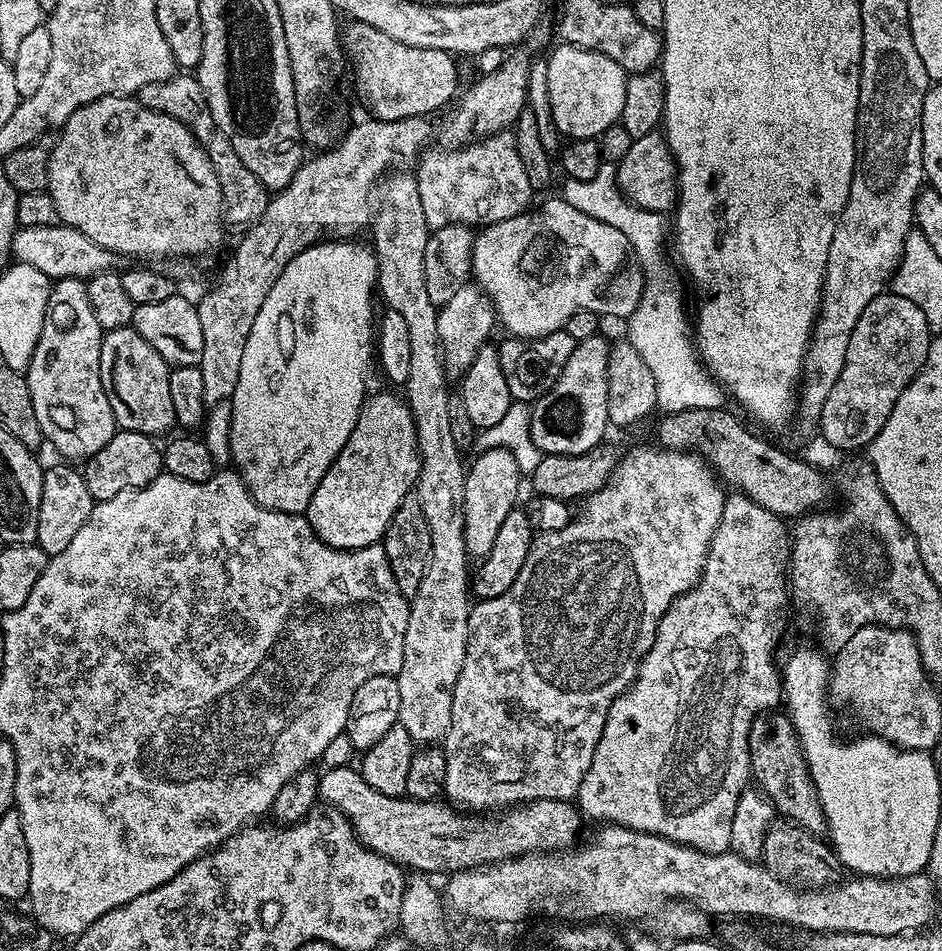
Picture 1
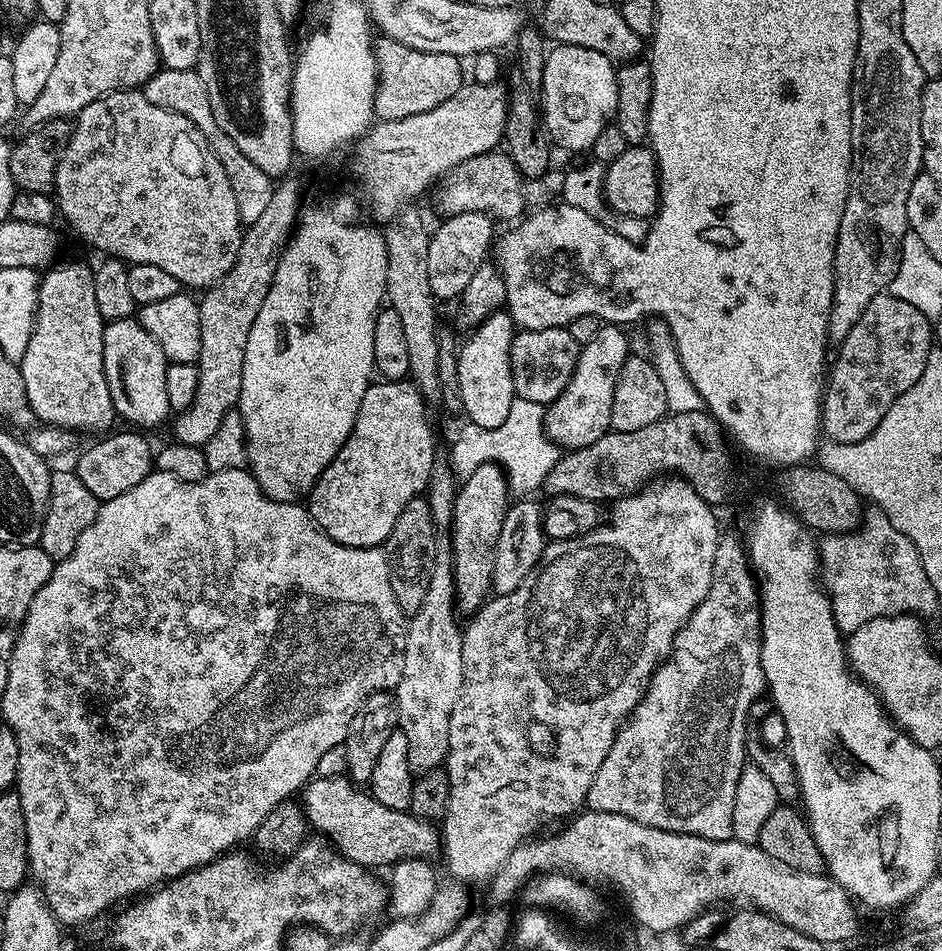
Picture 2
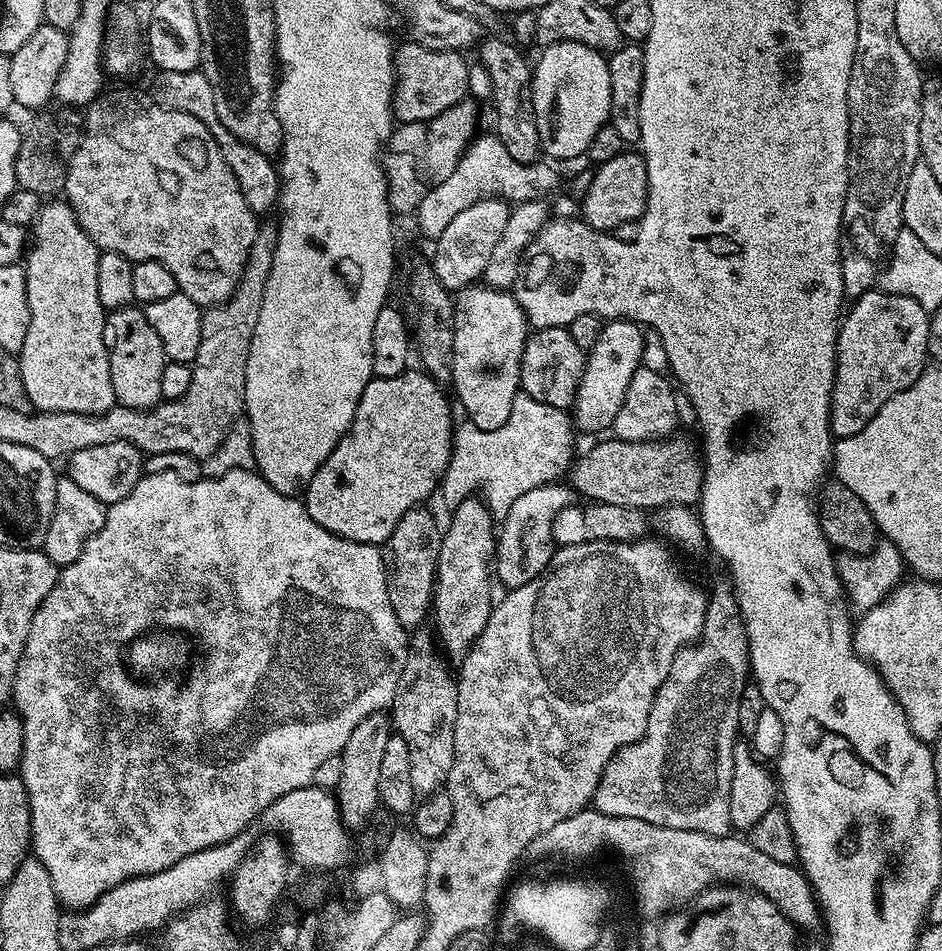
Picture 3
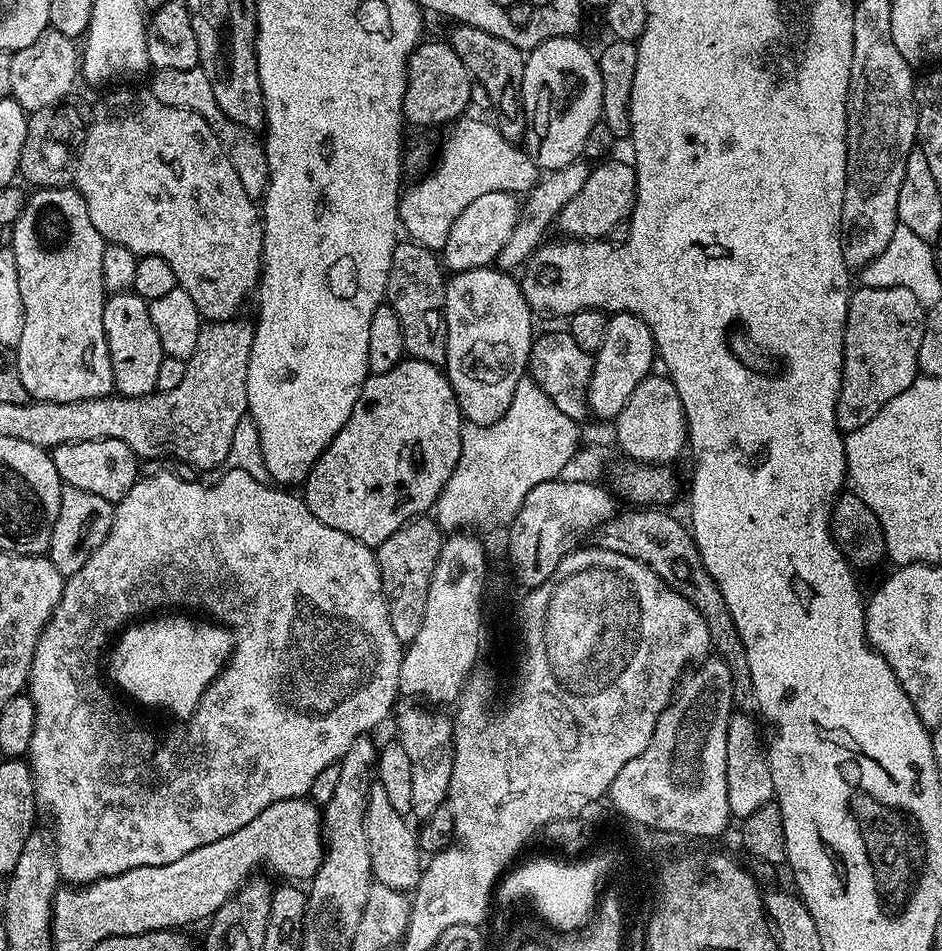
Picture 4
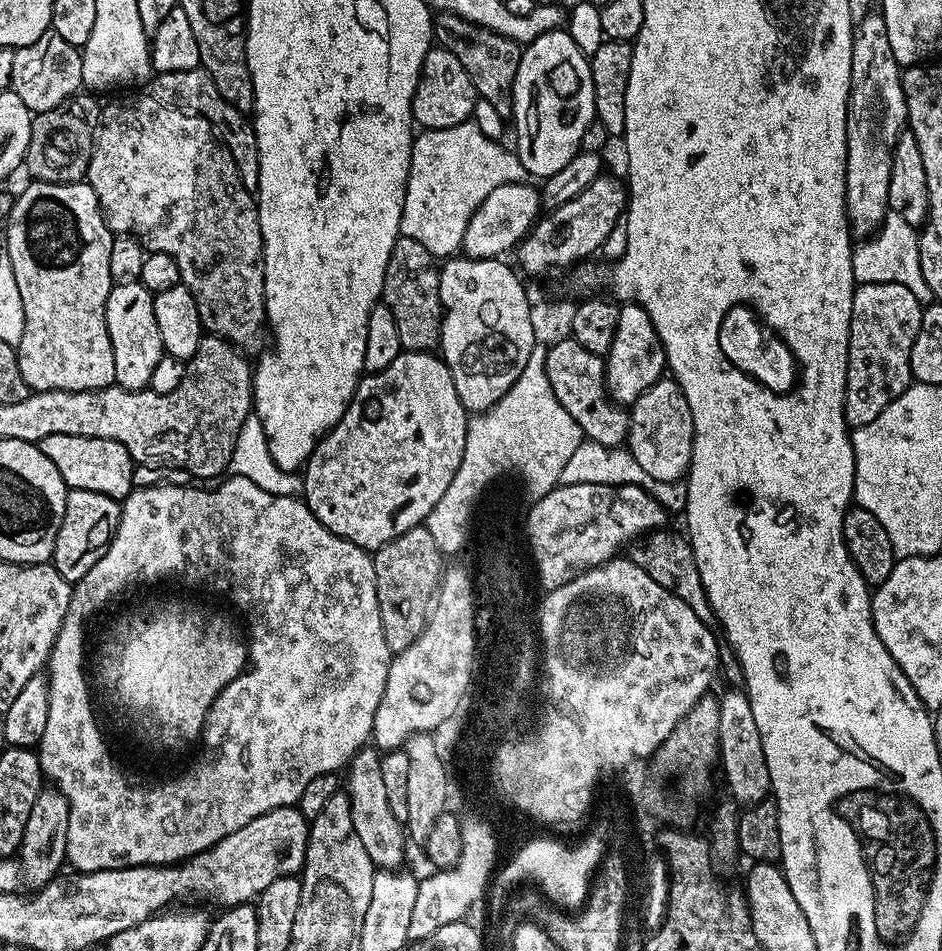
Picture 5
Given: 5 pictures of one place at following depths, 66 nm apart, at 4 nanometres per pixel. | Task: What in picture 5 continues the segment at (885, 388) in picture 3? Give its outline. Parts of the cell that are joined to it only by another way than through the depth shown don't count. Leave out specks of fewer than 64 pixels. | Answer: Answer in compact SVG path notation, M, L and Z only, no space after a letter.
M874 282L856 286L854 302L850 310L850 346L848 347L848 373L846 374L846 398L844 417L849 429L861 428L898 394L902 394L913 383L910 370L910 350L914 338L918 338L918 326L922 326L922 304L898 282Z

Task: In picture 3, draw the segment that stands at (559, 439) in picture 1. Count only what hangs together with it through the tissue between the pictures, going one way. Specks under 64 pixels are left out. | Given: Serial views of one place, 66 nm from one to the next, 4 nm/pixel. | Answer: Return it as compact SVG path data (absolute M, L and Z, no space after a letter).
M609 320L602 334L598 334L598 342L587 349L584 373L570 409L571 419L579 431L581 428L584 432L607 433L611 429L614 418L618 418L618 410L622 410L630 378L645 363L644 332L635 320Z

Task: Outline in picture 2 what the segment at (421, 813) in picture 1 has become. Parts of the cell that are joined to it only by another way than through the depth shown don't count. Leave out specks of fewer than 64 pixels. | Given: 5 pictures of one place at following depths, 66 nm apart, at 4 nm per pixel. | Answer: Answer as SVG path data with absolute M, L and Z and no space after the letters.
M347 775L343 776L316 776L308 781L302 789L302 807L304 809L304 819L308 822L313 829L316 828L321 837L327 838L334 845L337 852L340 852L348 860L353 860L355 864L361 864L364 868L369 870L377 870L385 864L391 866L397 860L422 860L425 858L432 858L432 855L439 853L442 848L442 836L438 831L437 825L431 820L423 820L421 816L412 815L411 811L399 812L398 810L390 810L390 806L382 806L382 802L378 802L372 796L371 791L365 790L363 787L357 786Z

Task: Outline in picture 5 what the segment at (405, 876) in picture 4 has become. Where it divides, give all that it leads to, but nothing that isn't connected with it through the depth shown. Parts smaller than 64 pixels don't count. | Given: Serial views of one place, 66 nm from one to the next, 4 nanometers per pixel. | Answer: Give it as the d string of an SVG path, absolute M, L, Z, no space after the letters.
M365 746L352 757L347 765L346 791L352 800L352 817L354 830L358 838L362 838L362 846L366 846L366 854L370 854L373 864L380 870L396 870L404 860L404 844L406 845L406 828L398 818L394 818L394 810L390 810L390 801L386 799L386 785L382 779L381 753L375 747Z

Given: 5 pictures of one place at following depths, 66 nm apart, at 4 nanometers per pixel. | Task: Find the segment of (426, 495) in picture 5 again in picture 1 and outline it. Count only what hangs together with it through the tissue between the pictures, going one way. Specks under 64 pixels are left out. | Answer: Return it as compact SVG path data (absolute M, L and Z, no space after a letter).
M371 393L360 407L346 446L310 498L306 515L320 544L351 550L381 543L394 510L415 489L419 476L420 447L408 401L397 393Z

